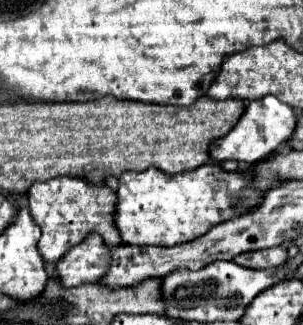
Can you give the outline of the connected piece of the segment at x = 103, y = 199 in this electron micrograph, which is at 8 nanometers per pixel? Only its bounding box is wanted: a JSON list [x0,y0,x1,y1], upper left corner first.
[27,178,121,262]

